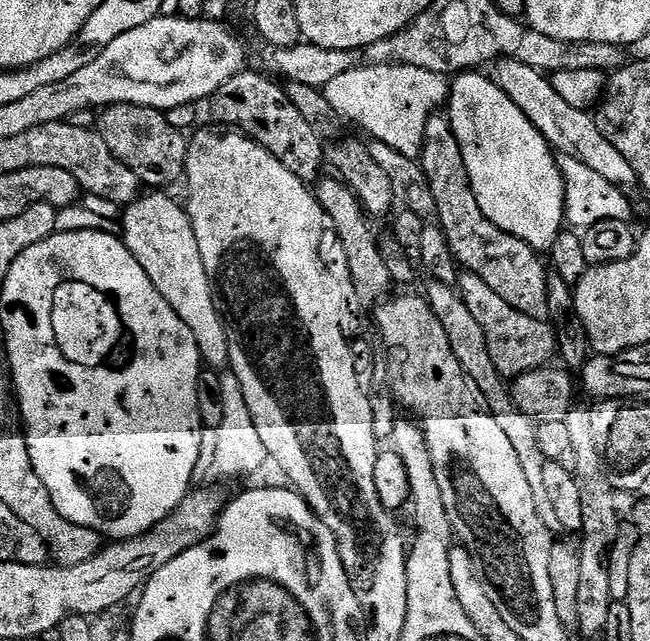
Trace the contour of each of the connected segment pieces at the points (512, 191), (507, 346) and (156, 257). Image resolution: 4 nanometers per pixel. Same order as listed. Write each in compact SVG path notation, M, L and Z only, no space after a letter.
M479 71L461 72L451 81L446 115L454 130L454 138L458 138L458 146L462 150L462 162L466 162L466 174L470 178L470 186L474 190L474 198L478 198L478 210L498 226L498 230L506 230L514 238L526 242L535 252L547 253L552 243L560 236L565 227L564 219L564 179L556 164L554 150L546 142L544 135L537 130L510 102L508 95L496 85L495 79L488 80Z
M461 271L458 276L458 291L466 304L466 310L474 316L474 322L484 331L488 340L488 353L494 358L494 366L505 378L515 378L533 372L535 368L543 368L549 363L551 356L557 355L556 329L548 320L535 320L510 306L510 302L502 302L482 278L473 272Z
M148 190L136 197L131 204L123 209L122 239L124 245L138 258L138 266L146 270L146 278L154 282L158 294L170 302L170 310L190 326L190 334L194 334L194 342L198 342L200 359L209 369L220 370L228 364L228 339L222 313L214 295L213 281L206 274L206 266L202 266L202 254L198 254L198 238L194 238L194 226L190 222L185 205L176 200L171 200L160 190Z

